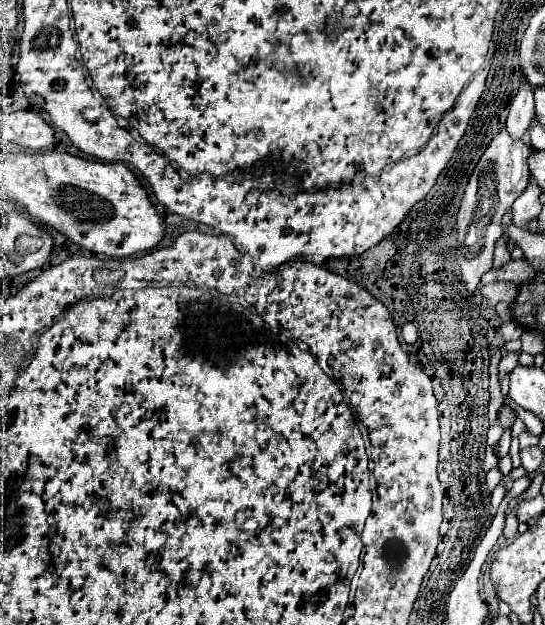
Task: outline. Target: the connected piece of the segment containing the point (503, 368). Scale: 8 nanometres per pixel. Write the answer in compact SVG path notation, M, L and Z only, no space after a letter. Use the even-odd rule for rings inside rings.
M509 351L503 355L501 363L499 363L499 379L505 377L505 373L509 373L513 367L519 365L519 355L515 351Z

